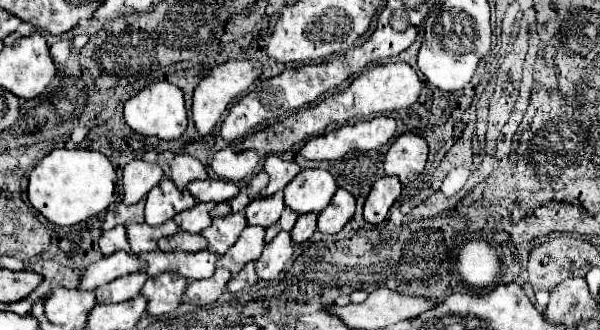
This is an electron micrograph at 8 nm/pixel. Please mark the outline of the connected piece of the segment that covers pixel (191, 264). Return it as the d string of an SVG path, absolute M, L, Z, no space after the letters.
M154 250L154 252L140 254L140 258L148 262L148 268L144 270L148 276L158 276L162 272L174 272L174 274L182 274L194 280L210 278L212 272L216 270L216 262L220 260L220 256L208 250L202 250L202 252Z

